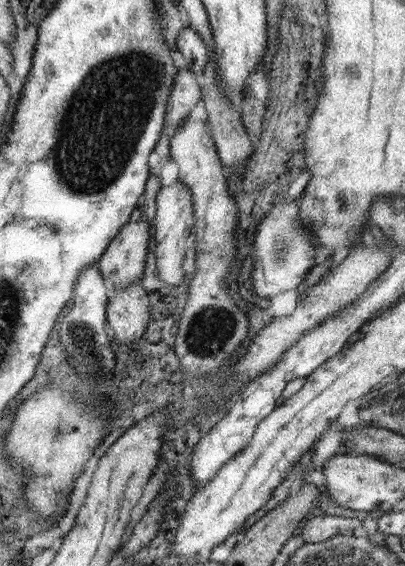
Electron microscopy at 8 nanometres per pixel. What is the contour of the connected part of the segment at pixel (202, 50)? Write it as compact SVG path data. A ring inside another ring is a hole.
M185 28L177 36L175 52L183 64L195 74L207 64L207 45L193 29Z

